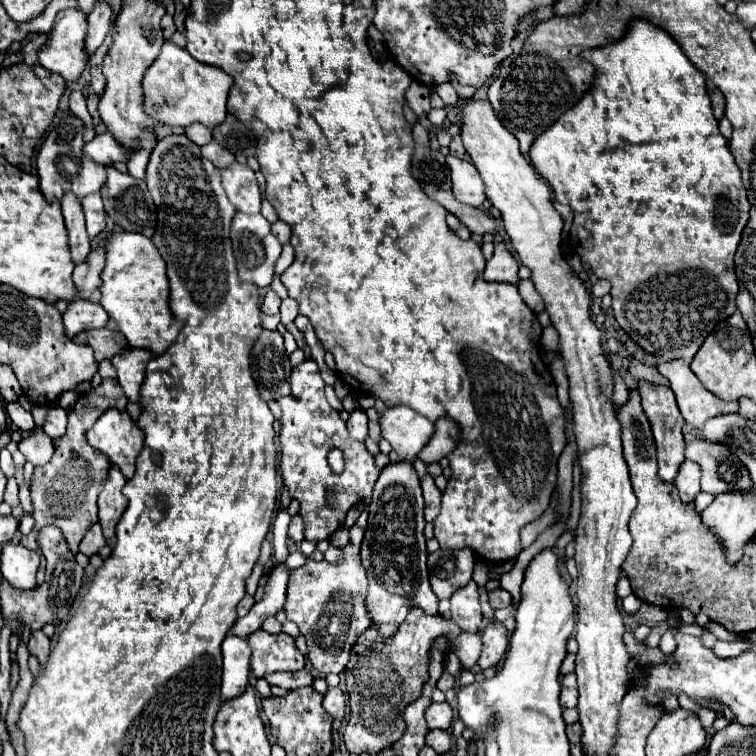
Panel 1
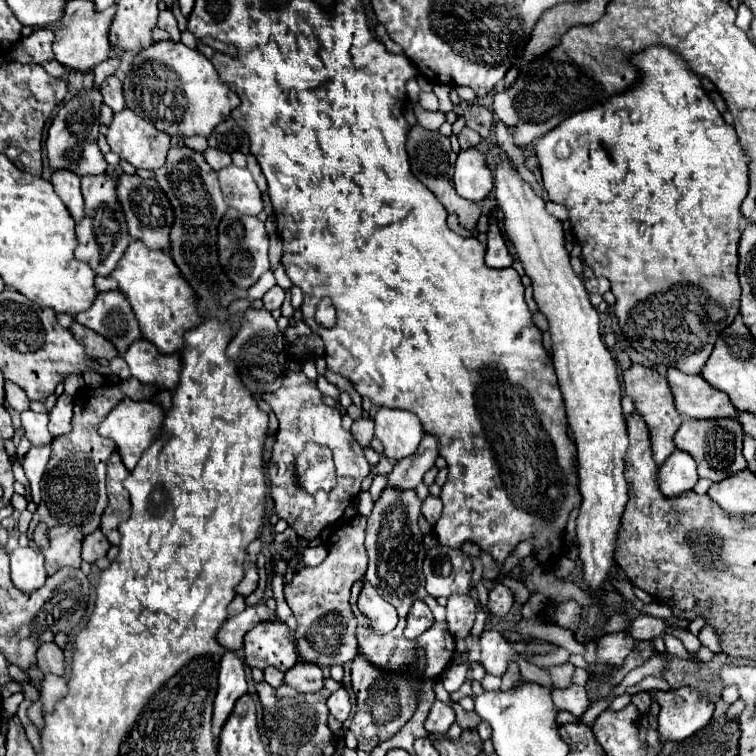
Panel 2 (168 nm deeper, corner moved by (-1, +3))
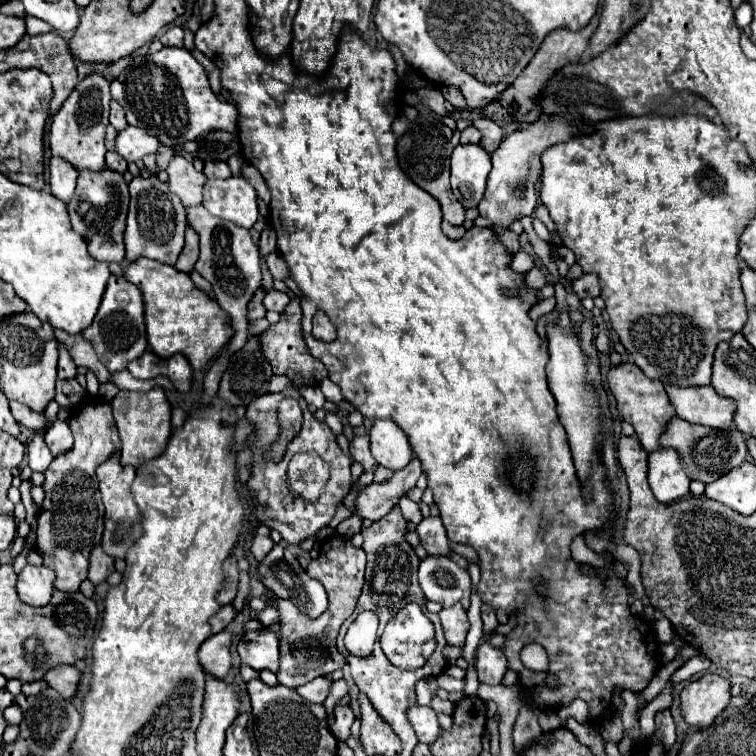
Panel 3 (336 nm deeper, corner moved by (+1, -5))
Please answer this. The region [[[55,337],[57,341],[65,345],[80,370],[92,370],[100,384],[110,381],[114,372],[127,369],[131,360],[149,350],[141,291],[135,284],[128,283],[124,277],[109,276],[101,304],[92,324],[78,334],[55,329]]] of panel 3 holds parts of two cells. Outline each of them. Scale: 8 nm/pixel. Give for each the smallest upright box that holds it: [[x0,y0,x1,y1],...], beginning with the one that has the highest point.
[[81,276,149,375],[55,329,111,384]]

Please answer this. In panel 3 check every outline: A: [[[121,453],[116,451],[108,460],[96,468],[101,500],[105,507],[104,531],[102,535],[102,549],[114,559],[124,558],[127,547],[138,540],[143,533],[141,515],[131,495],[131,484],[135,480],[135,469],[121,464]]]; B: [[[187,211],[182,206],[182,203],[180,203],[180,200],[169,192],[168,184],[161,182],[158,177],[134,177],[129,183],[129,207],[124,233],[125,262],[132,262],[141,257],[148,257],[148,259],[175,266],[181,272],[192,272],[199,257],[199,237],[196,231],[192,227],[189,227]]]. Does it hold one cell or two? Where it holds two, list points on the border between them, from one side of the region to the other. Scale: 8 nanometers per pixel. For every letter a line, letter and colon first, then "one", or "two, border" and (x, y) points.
A: one
B: two, border (188, 226), (184, 232), (184, 245), (175, 265)

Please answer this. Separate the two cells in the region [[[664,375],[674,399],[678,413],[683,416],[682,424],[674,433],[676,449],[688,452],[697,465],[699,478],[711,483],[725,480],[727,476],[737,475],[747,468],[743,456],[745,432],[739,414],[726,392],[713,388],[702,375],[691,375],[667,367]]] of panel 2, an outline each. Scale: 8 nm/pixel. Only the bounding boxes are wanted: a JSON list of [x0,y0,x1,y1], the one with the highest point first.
[[664,367,738,419],[673,414,747,483]]

